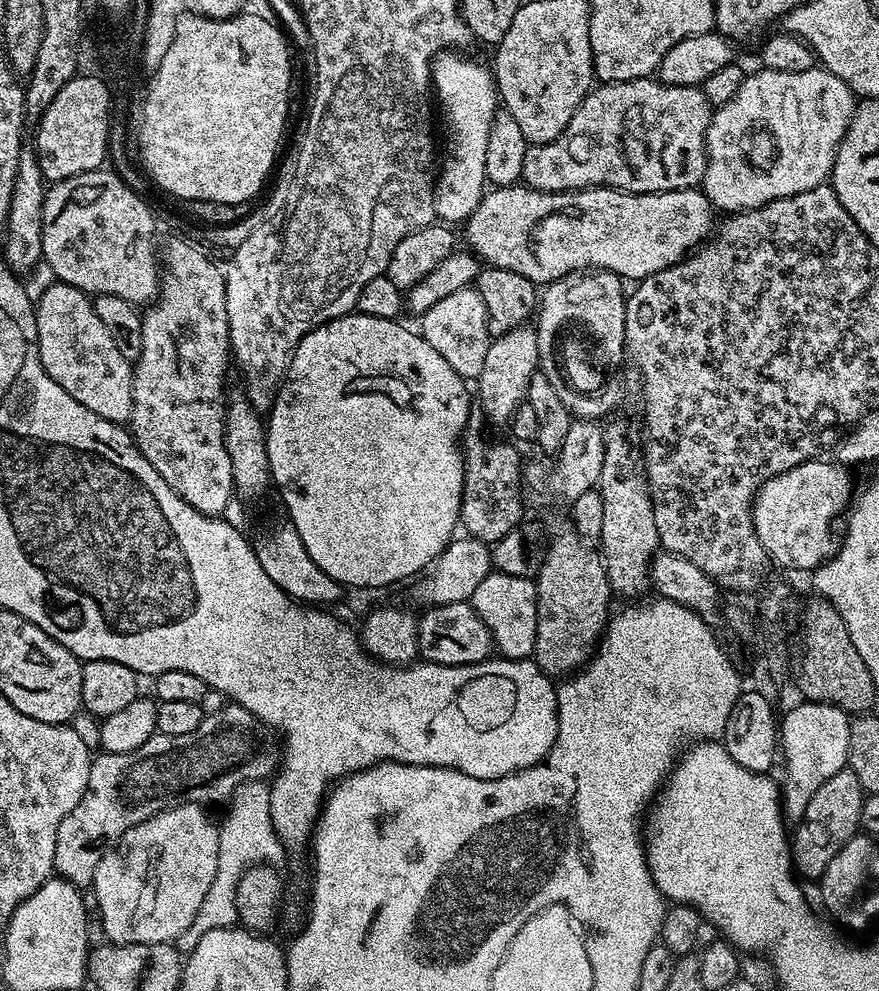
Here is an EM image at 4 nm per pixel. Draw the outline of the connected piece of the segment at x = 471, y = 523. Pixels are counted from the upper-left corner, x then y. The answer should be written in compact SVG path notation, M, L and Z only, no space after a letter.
M478 406L469 407L468 425L464 427L462 451L464 454L464 489L460 519L467 535L489 546L497 544L506 534L517 531L524 516L524 492L522 487L522 464L515 443L495 444L484 433L484 412Z

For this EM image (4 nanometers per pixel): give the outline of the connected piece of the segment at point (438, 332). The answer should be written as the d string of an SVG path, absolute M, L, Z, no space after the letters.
M469 286L442 298L437 305L424 312L419 324L423 339L450 362L459 376L465 380L474 380L480 376L492 337L489 334L486 304L475 287Z

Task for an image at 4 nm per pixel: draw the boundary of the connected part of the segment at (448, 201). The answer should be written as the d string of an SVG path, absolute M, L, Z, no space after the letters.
M445 50L440 53L439 56L435 57L432 61L432 87L434 89L435 99L444 107L444 116L448 119L448 141L443 141L442 148L448 151L448 157L443 157L442 163L438 168L438 175L436 178L436 201L434 202L434 210L436 211L436 220L443 222L449 226L459 225L461 222L466 222L470 214L474 214L474 210L478 206L480 199L484 197L486 191L486 142L490 142L490 126L494 122L498 111L498 93L496 91L496 80L492 76L491 67L487 63L479 64L476 60L471 60L470 57L464 56L468 54L461 54L456 50Z

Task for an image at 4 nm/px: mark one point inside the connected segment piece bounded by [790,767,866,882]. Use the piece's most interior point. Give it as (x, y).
(832, 816)

